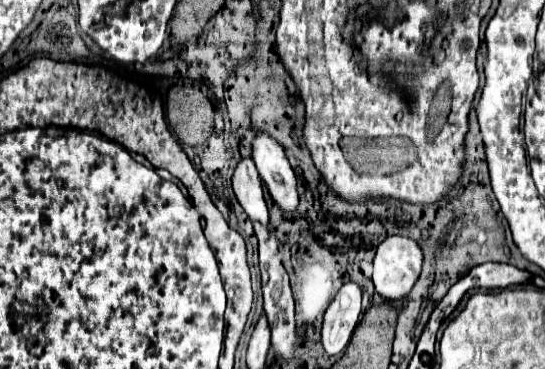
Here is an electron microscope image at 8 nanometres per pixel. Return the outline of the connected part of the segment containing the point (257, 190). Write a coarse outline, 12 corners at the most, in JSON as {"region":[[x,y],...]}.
{"region":[[252,159],[232,177],[236,199],[248,217],[268,225],[264,187]]}

